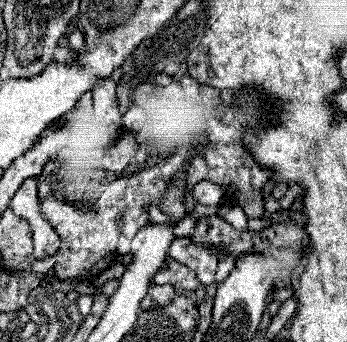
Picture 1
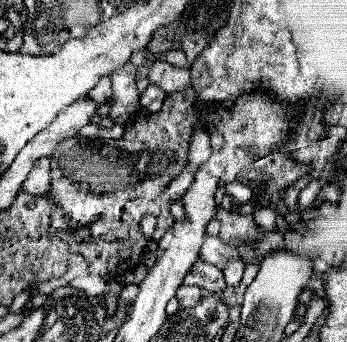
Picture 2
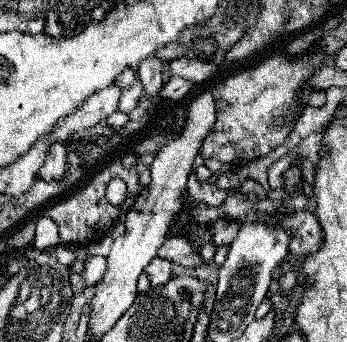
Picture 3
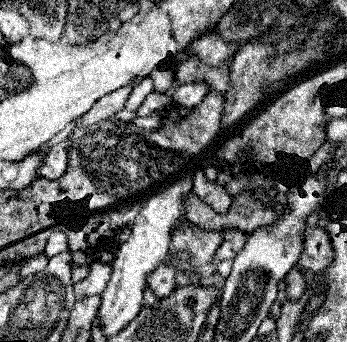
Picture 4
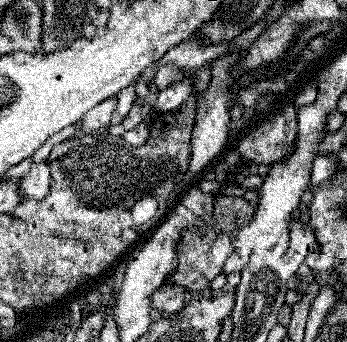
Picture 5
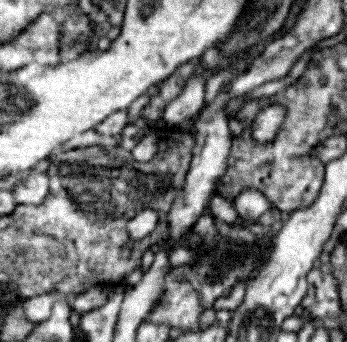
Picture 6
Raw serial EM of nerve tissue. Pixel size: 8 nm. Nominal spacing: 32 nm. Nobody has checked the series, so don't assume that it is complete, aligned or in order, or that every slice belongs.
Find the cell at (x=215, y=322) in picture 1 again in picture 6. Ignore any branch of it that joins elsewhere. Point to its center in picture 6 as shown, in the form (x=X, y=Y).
(x=275, y=292)

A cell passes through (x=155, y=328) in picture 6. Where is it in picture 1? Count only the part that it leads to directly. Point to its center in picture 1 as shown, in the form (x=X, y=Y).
(x=162, y=295)

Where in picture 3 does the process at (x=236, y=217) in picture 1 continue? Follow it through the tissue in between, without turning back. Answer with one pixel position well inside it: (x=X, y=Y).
(x=250, y=186)

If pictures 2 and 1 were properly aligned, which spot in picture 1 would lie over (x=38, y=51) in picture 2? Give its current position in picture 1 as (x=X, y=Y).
(x=20, y=72)

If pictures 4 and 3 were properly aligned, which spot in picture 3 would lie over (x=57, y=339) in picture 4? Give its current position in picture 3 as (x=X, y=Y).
(x=55, y=337)

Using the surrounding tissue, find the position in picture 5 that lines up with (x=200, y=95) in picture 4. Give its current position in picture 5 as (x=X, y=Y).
(x=180, y=99)

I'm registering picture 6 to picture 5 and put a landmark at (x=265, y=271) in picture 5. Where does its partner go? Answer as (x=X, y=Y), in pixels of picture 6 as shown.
(x=258, y=312)

